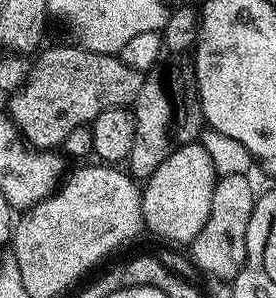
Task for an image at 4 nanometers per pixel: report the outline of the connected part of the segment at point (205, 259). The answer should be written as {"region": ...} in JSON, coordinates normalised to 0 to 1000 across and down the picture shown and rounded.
{"region":[[[899,587],[848,594],[793,591],[775,621],[775,661],[761,674],[761,728],[746,728],[746,755],[732,755],[732,782],[688,819],[696,869],[725,909],[743,909],[768,936],[837,943],[884,899],[891,876],[891,768],[906,768],[906,728],[920,715],[920,688],[935,641],[913,631]]]}

